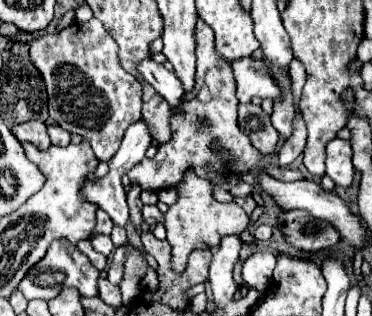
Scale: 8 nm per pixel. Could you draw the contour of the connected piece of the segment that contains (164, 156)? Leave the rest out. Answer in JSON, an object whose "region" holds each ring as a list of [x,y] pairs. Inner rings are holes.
{"region":[[[200,18],[194,28],[194,38],[196,38],[196,58],[198,58],[196,60],[196,92],[192,92],[192,96],[184,94],[184,98],[182,98],[184,114],[174,112],[172,140],[158,148],[158,154],[154,156],[154,160],[144,158],[140,164],[136,164],[128,172],[128,178],[136,184],[140,182],[138,186],[142,186],[144,190],[172,188],[174,184],[180,182],[184,168],[188,168],[188,166],[192,166],[198,176],[208,178],[212,172],[212,166],[216,166],[218,172],[228,176],[228,174],[236,174],[234,168],[240,168],[240,172],[254,170],[260,166],[260,160],[262,160],[262,154],[256,152],[256,148],[252,148],[250,140],[240,132],[238,122],[236,122],[238,98],[236,98],[236,82],[232,76],[232,66],[228,60],[224,60],[216,52],[214,32]],[[210,140],[220,140],[220,144],[224,144],[224,148],[228,148],[230,156],[236,162],[234,168],[228,168],[226,160],[222,160],[222,166],[220,166],[218,156],[212,156],[212,152],[210,152]]]}

